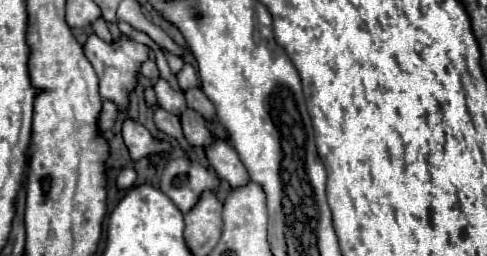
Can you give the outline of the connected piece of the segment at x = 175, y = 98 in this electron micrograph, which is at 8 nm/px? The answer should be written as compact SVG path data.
M159 78L155 84L155 92L157 92L157 100L159 106L165 108L167 112L175 112L177 116L187 108L185 104L185 94L181 90L175 90L165 78Z

